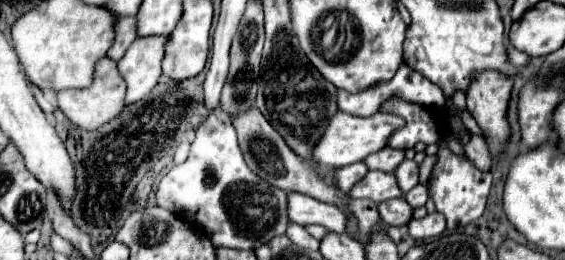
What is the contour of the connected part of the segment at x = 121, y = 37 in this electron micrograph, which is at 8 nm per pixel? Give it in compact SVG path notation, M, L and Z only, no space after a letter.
M118 18L114 22L114 28L116 28L116 38L114 38L112 50L108 50L106 56L118 62L128 50L128 46L136 40L136 18Z

